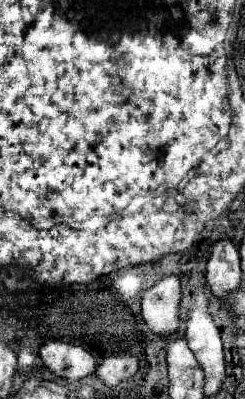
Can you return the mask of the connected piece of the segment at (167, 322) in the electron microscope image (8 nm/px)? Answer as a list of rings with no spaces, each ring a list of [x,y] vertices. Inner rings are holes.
[[[175,274],[161,278],[155,286],[145,290],[141,300],[141,314],[147,326],[161,336],[175,332],[179,324],[179,300],[181,290],[179,278]]]

